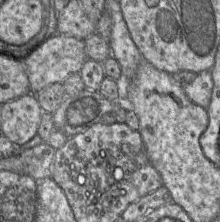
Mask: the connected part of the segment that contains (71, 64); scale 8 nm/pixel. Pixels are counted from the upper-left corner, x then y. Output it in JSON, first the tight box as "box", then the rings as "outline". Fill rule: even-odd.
{"box":[23,33,87,94],"outline":[[[56,33],[23,60],[30,91],[37,94],[53,83],[63,83],[72,74],[79,73],[87,60],[84,40]]]}

